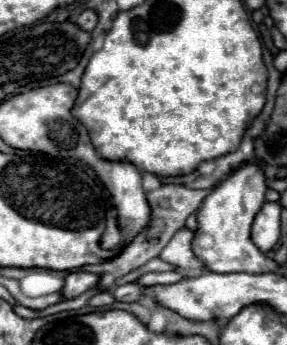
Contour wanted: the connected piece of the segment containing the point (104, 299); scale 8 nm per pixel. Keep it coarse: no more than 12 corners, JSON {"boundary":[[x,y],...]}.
{"boundary":[[110,291],[96,293],[90,299],[92,307],[112,305],[116,299]]}

